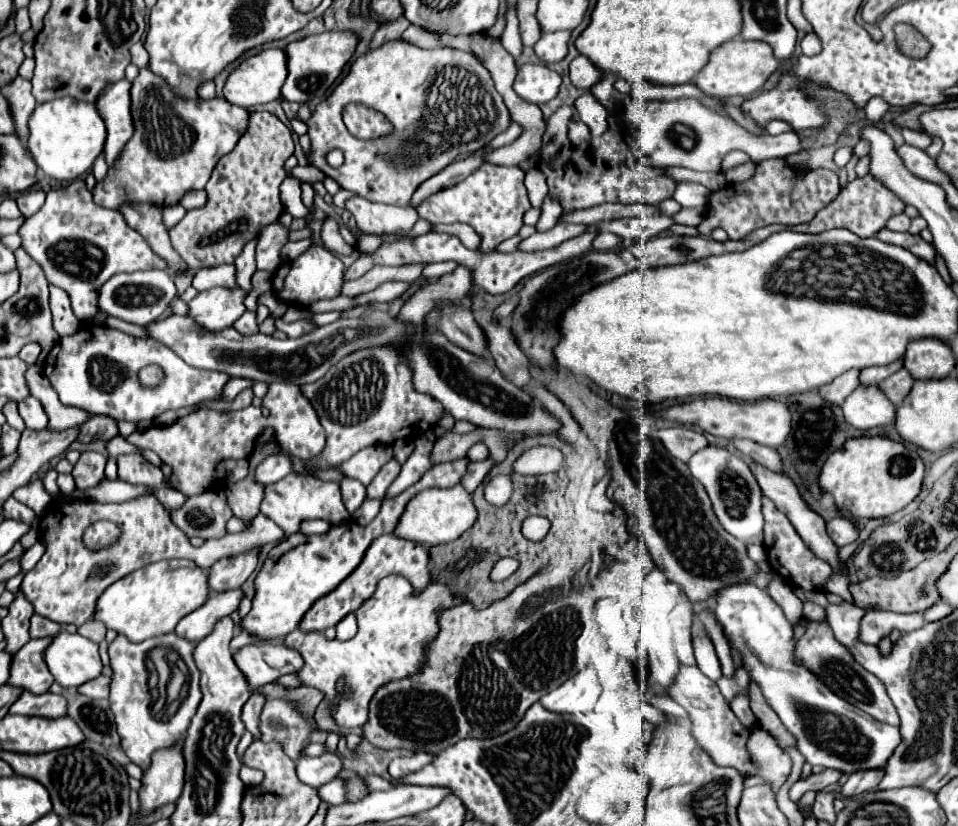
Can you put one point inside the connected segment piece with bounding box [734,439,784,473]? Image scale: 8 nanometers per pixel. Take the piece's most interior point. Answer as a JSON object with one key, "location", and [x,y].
{"location":[765,456]}

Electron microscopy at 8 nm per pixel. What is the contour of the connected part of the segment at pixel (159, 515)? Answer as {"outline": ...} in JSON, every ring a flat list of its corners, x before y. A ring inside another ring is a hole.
{"outline":[[152,495,124,503,54,499,40,523,40,531,46,543,46,553,36,563,36,567,26,573,20,589,24,595,28,595,30,603,34,603,38,615,60,625,72,623,76,627,94,617,96,601,106,591,106,587,144,565,164,559,190,559,198,567,210,569,216,559,224,555,238,555,238,551,248,551,248,547,262,547,266,543,284,539,284,531,278,529,270,517,256,515,246,531,220,539,208,539,202,547,192,547,188,537,170,521,170,515,162,503,156,503,156,497],[100,519,120,525,122,535,112,547,108,547,108,551,88,551,82,545,82,531]]}

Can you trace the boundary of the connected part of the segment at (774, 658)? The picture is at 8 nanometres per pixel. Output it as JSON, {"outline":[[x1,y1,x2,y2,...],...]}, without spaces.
{"outline":[[744,583,744,585,736,585,736,587,728,587,720,591,716,603,718,605,714,609,714,617,722,625,722,631,730,647,740,653,742,669,746,669,750,679,760,687,766,703,774,709,774,713,780,717,784,727,794,735,798,751,806,757,810,765,830,767,846,775,856,773,856,771,886,767,886,761,890,759,892,751,900,743,898,727,874,721,864,711,860,711,858,707,850,705,848,701,838,697,834,691,830,691,830,687,822,679,818,679,812,671,808,671,808,667,796,661,796,655,794,655,796,641,794,641,792,625,784,619,784,613,780,611,780,607,776,607,776,603,772,603,772,597,766,591,758,589,754,583]]}

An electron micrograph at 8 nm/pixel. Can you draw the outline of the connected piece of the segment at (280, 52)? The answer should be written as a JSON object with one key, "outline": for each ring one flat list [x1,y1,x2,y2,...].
{"outline":[[264,49,254,57,248,57,246,61,242,61,232,75,228,77,228,83,224,87,224,95,232,105,238,107,254,107,254,105,264,105,270,101,276,101,282,93,282,85,288,77,288,59,286,59,286,51,284,49]]}

